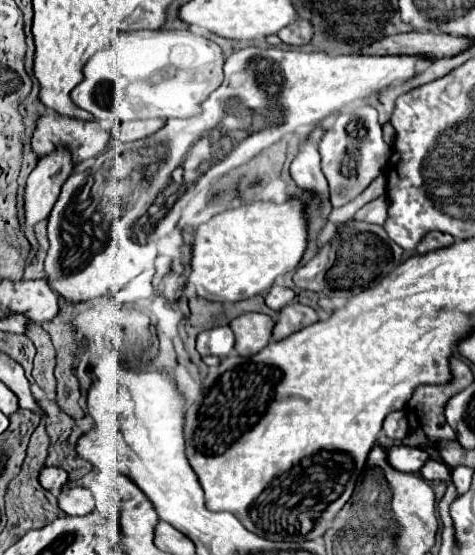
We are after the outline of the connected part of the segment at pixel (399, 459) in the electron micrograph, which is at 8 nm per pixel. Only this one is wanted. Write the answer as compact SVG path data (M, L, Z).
M407 445L387 447L387 463L397 471L417 473L425 461L427 461L427 453L419 447L407 447Z

